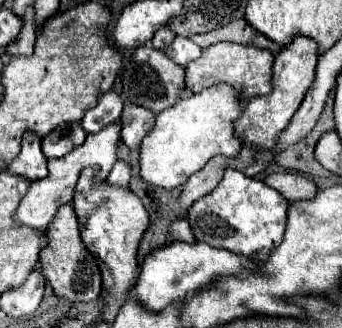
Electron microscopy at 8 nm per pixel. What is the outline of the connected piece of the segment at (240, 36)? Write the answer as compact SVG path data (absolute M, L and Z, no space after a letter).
M244 18L240 20L232 20L230 24L218 28L218 30L212 30L212 32L206 32L206 34L194 34L190 36L190 40L194 40L200 48L208 48L212 44L218 44L218 42L236 42L236 44L246 44L246 46L256 46L256 48L266 48L270 52L278 52L280 46L270 42L268 38L264 38L262 34L258 34L256 30L252 30Z

